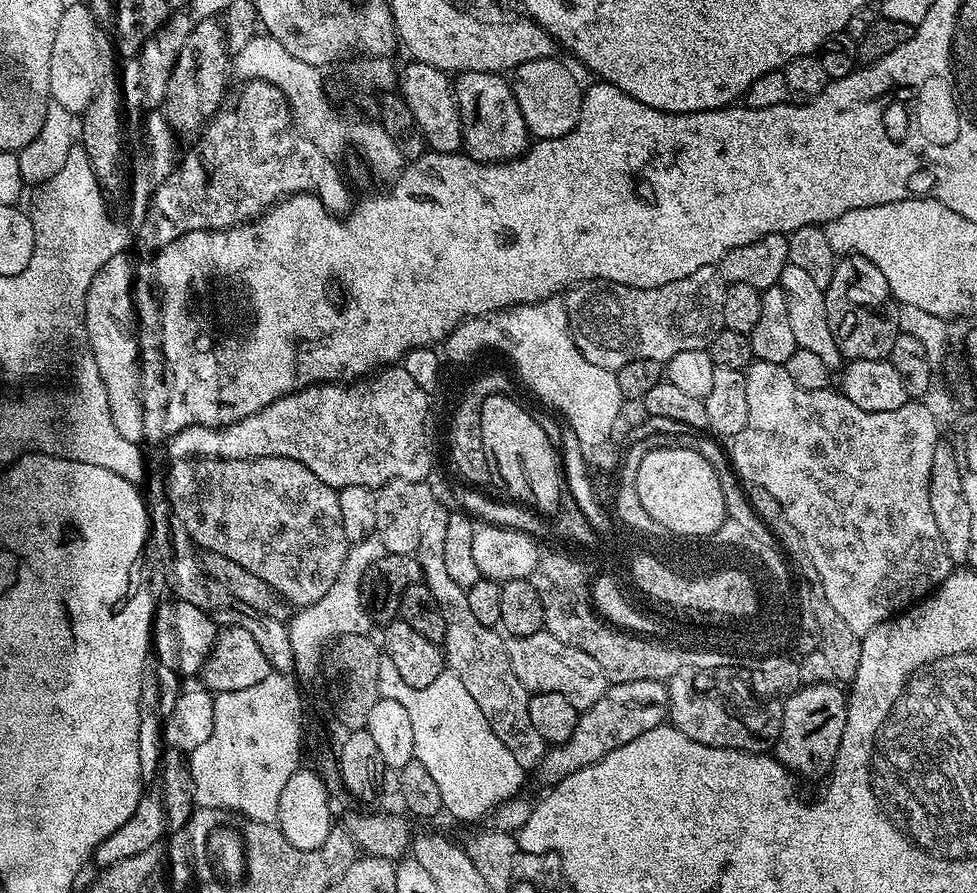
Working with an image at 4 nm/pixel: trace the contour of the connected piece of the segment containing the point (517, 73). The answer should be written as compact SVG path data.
M544 57L520 63L510 76L510 83L518 101L519 110L526 119L529 135L536 140L564 137L577 124L581 114L583 89L575 76L560 59Z

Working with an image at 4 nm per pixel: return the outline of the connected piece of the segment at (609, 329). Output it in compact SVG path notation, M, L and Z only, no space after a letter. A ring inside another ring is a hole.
M702 266L702 270L694 270L694 274L686 274L686 278L678 278L678 282L670 282L666 286L658 286L657 288L631 288L625 284L610 282L609 280L583 280L580 284L571 285L563 293L562 299L565 304L566 314L568 315L571 336L575 340L577 350L584 356L586 362L604 368L621 370L620 368L626 367L627 364L640 364L643 360L667 362L670 358L674 358L674 354L682 354L682 350L707 349L708 343L724 329L724 323L722 322L722 298L724 297L725 287L726 284L721 277L719 267Z

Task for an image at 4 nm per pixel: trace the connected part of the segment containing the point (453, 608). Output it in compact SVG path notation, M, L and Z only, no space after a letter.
M433 507L432 513L422 526L422 542L418 542L414 553L420 564L422 583L438 598L438 606L442 606L442 618L446 618L446 638L442 651L447 667L458 678L462 678L462 686L470 690L470 698L478 702L478 710L486 714L486 722L498 734L502 746L514 754L518 766L525 770L539 769L544 761L546 745L542 734L530 726L530 706L527 688L518 682L518 674L510 666L510 654L505 637L496 628L487 628L474 618L470 610L470 598L467 591L450 578L450 570L446 567L446 522L448 512Z

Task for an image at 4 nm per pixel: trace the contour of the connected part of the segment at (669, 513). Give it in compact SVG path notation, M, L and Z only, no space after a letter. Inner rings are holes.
M671 446L658 450L650 450L646 458L642 458L642 466L638 466L636 479L638 502L642 502L642 510L654 518L655 523L660 523L668 531L676 535L693 538L712 538L716 531L725 527L724 520L729 515L727 502L723 498L722 487L719 486L719 476L715 473L714 466L702 458L702 454L695 453L687 446Z

